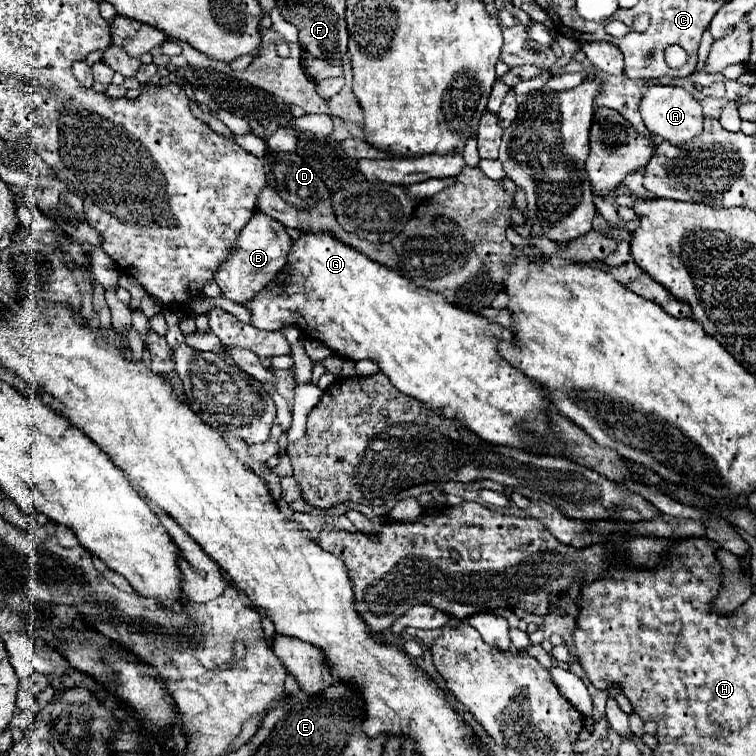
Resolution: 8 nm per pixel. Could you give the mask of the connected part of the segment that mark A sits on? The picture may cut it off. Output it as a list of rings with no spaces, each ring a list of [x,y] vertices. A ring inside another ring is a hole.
[[[651,84],[651,86],[643,88],[639,112],[641,112],[641,118],[647,126],[647,130],[661,140],[669,140],[671,144],[685,144],[703,132],[701,104],[691,96],[691,92],[687,92],[685,88],[679,88],[679,86]]]

